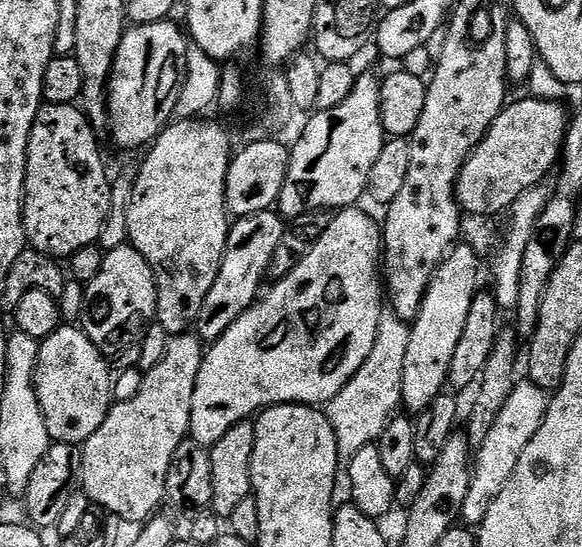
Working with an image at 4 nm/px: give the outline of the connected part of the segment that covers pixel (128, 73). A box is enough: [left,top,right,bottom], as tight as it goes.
[108,21,188,148]

